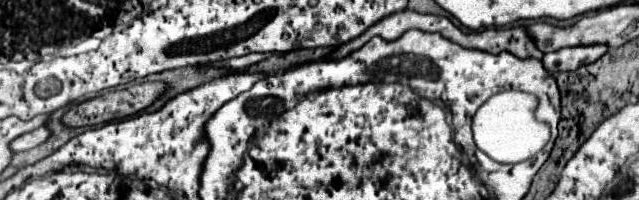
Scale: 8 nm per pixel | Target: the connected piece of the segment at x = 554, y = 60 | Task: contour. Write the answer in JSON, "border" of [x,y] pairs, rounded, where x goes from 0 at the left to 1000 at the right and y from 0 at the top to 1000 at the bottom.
{"border":[[[923,225],[923,235],[892,235],[879,245],[870,265],[854,265],[848,315],[854,355],[870,365],[870,355],[895,355],[911,325],[930,315],[936,285],[942,285],[951,255],[948,225]]]}

